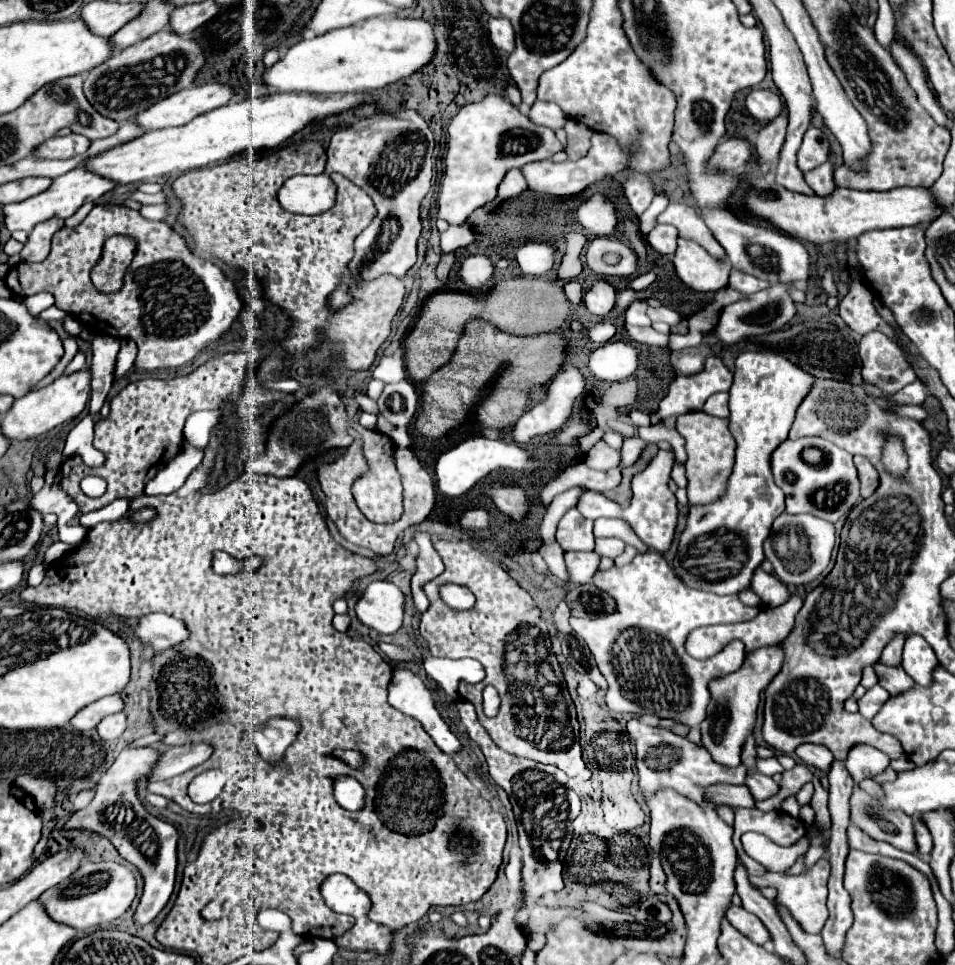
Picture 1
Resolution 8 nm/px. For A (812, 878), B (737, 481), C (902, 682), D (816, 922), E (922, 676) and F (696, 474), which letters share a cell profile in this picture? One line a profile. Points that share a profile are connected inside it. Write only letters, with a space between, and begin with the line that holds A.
A D
B
C
E
F

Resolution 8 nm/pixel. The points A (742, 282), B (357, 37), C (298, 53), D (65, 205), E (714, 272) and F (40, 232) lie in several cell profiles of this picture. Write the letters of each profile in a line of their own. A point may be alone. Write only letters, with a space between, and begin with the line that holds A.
A
B C
D
E
F

